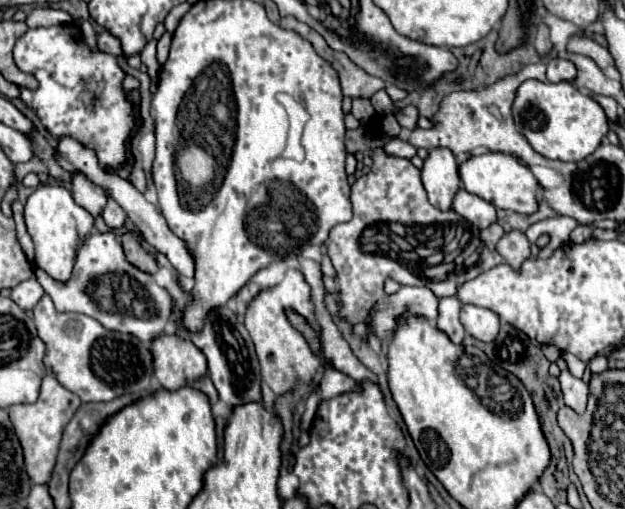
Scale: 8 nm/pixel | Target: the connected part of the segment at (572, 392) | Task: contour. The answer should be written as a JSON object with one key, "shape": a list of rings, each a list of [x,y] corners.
{"shape":[[[562,371],[560,373],[560,385],[562,385],[562,393],[564,393],[564,401],[568,407],[572,407],[574,411],[582,413],[586,409],[586,399],[588,399],[588,385],[582,379],[572,377],[570,371]]]}

